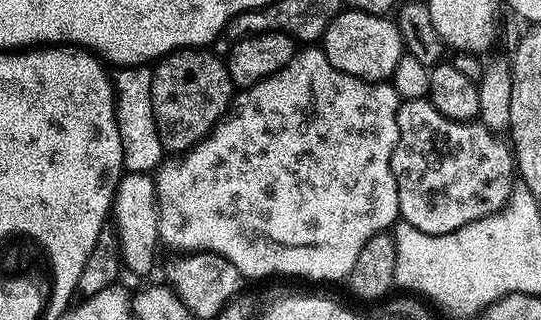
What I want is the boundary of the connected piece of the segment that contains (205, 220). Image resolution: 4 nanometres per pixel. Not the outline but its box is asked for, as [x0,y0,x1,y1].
[154,47,401,281]

